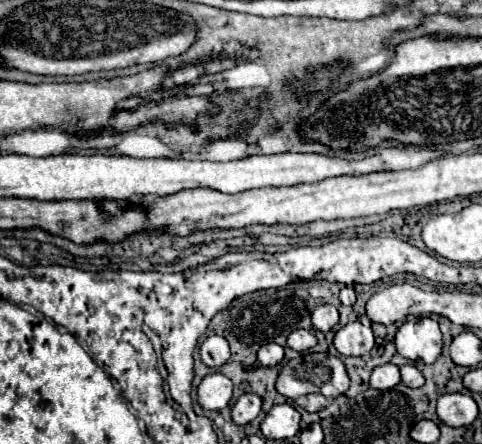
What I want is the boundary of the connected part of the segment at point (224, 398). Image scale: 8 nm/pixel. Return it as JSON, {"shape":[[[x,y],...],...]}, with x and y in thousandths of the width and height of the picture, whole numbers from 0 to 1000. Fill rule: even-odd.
{"shape":[[[436,840],[411,867],[411,908],[423,921],[465,921],[481,899],[481,858],[461,840]]]}

